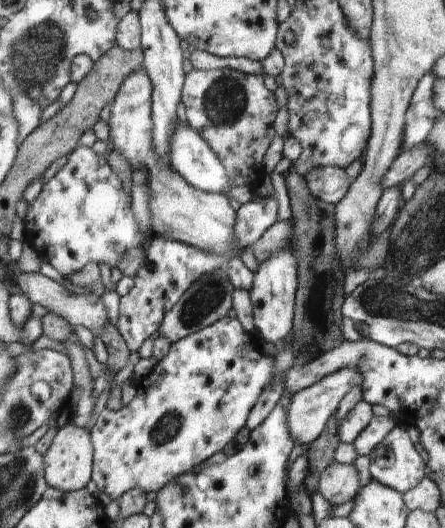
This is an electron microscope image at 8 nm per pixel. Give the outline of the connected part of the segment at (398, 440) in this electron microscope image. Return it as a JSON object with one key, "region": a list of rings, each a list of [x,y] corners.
{"region":[[[399,426],[391,429],[368,456],[372,479],[402,494],[419,485],[427,473],[407,431]]]}

